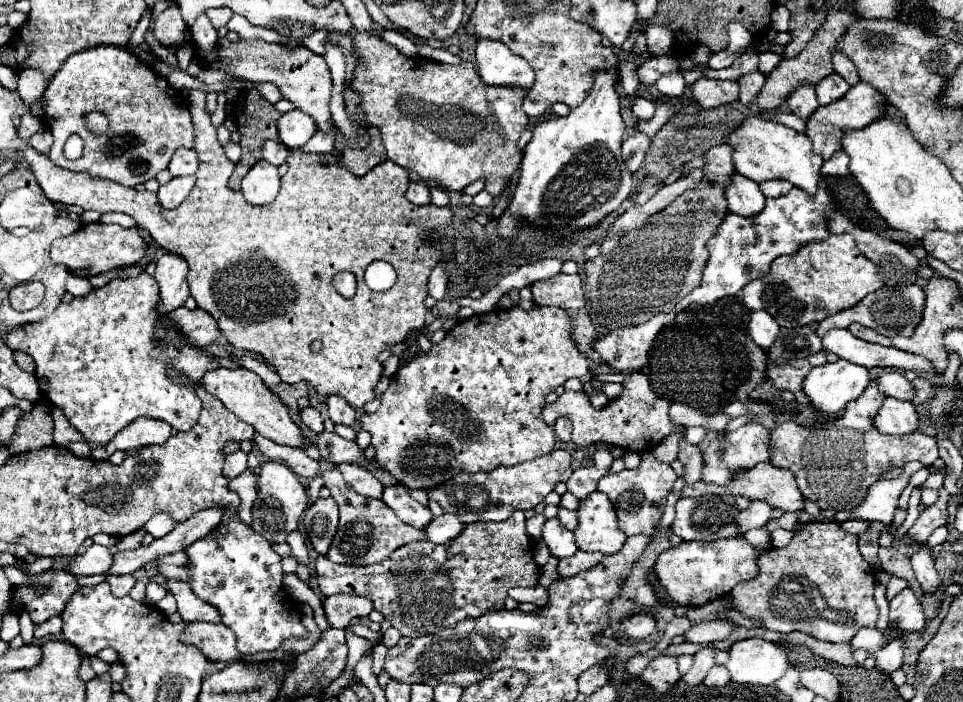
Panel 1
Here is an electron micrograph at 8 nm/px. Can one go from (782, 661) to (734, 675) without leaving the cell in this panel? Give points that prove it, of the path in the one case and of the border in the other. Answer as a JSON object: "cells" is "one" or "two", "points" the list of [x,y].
{"cells":"one","points":[[758,662]]}

